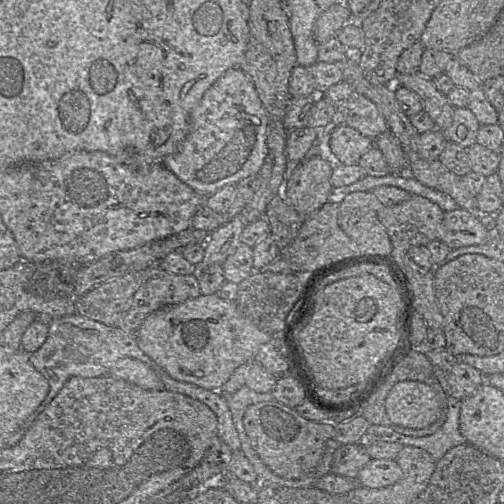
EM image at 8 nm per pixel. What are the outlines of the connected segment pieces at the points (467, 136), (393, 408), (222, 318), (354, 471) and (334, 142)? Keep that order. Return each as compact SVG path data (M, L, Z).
M468 107L454 108L452 124L444 129L447 141L453 141L464 148L469 148L477 142L477 135L481 124Z
M405 380L390 390L385 409L394 424L416 430L423 429L440 417L440 396L425 383Z
M217 294L200 295L157 310L146 318L136 336L139 348L171 378L212 391L221 390L234 371L242 364L254 361L260 346L273 338L250 321L239 310L236 301L224 300Z
M366 442L340 445L332 457L331 473L356 480L360 470L371 460Z
M342 124L330 136L330 148L336 164L358 165L361 157L373 147L374 140Z

